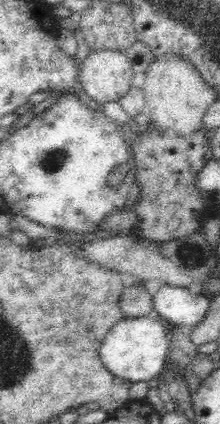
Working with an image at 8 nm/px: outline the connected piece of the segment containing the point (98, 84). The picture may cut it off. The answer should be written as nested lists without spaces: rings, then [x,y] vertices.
[[[92,50],[81,63],[82,90],[98,103],[118,101],[132,86],[131,63],[124,52]]]

